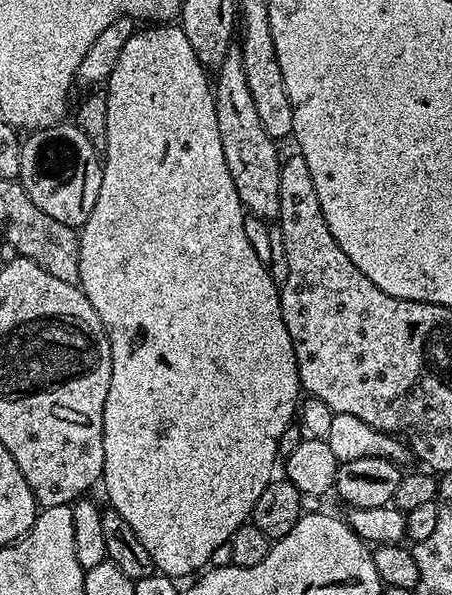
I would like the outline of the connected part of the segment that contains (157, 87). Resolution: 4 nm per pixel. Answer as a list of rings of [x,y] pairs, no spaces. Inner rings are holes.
[[[180,24],[145,28],[149,29],[142,28],[127,39],[107,82],[109,93],[104,94],[107,103],[107,147],[103,150],[99,199],[95,199],[95,207],[87,223],[79,229],[81,246],[77,281],[91,307],[95,307],[111,343],[113,374],[103,411],[103,486],[109,496],[108,504],[119,511],[127,523],[131,523],[135,535],[139,535],[139,543],[143,543],[151,555],[154,570],[169,578],[180,579],[188,573],[204,570],[209,565],[211,554],[223,547],[223,543],[227,543],[235,531],[252,518],[259,495],[263,495],[269,482],[274,480],[273,464],[279,461],[277,444],[280,436],[289,425],[294,424],[299,409],[299,382],[291,335],[281,314],[279,287],[273,281],[273,274],[269,272],[262,254],[260,257],[256,247],[249,242],[249,233],[245,230],[247,210],[235,191],[235,183],[231,183],[227,159],[223,159],[211,81],[205,78],[207,70],[199,63],[191,43],[187,43],[187,35]]]

